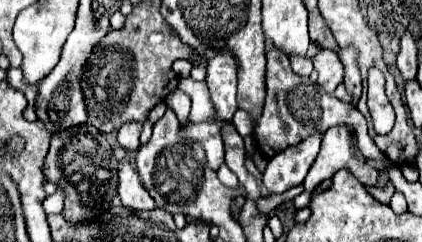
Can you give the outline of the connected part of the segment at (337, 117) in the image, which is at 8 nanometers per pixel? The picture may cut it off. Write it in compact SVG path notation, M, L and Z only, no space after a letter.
M278 48L270 50L266 58L268 58L266 100L264 100L262 114L254 124L254 140L260 144L256 148L260 148L260 154L266 160L270 160L274 154L286 150L288 146L298 144L306 136L312 136L318 130L324 132L324 130L338 126L338 124L352 126L352 130L356 132L356 136L360 140L360 150L366 158L372 158L372 160L382 158L382 152L378 150L374 140L368 136L366 118L360 114L358 108L338 100L336 96L332 96L328 92L322 92L322 88L318 88L318 84L310 82L310 78L294 74L290 68L288 56L284 52L278 52Z

